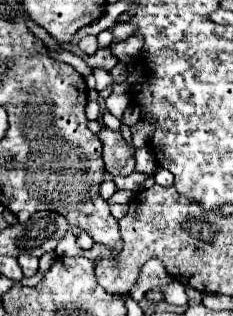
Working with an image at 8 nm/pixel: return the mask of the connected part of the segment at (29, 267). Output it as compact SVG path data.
M20 255L18 263L20 263L26 277L30 277L30 275L34 275L38 271L38 259L32 257L32 255Z

